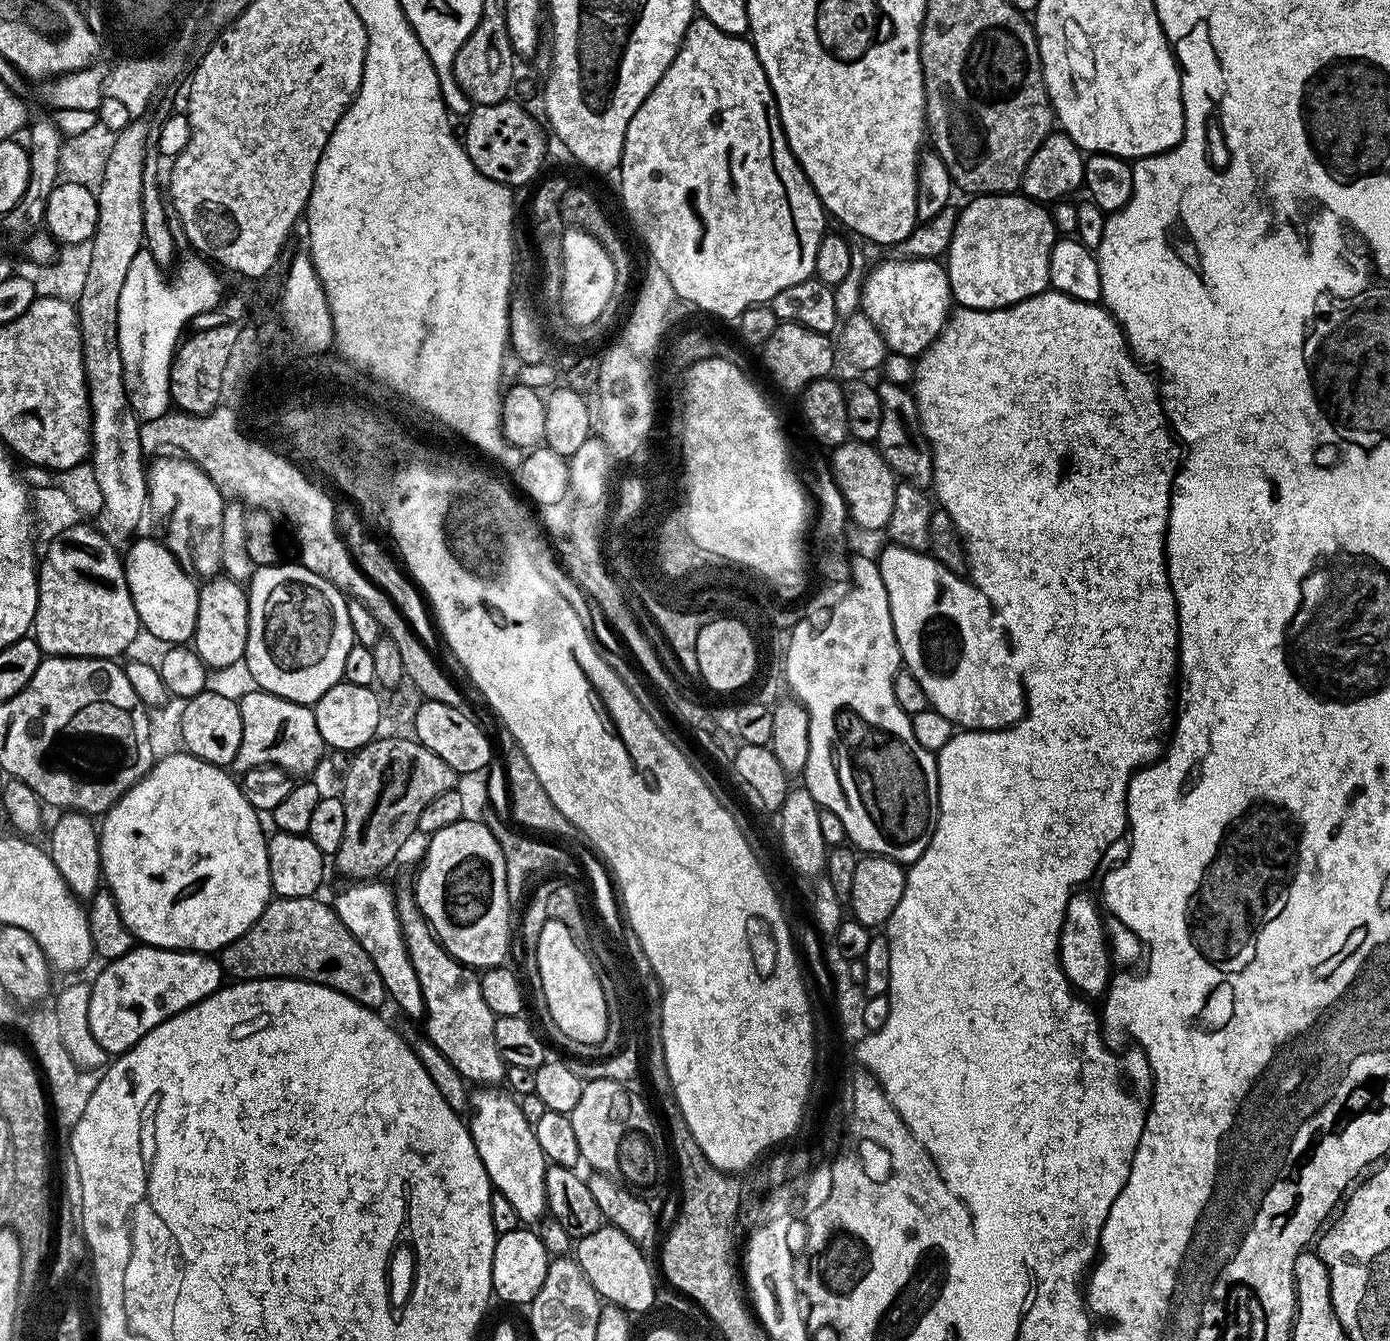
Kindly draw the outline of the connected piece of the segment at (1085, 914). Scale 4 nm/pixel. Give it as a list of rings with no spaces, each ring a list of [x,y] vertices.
[[[1077,889],[1068,899],[1059,934],[1060,965],[1069,984],[1081,995],[1095,1000],[1107,991],[1112,977],[1111,953],[1108,951],[1107,929],[1101,909],[1091,896]]]

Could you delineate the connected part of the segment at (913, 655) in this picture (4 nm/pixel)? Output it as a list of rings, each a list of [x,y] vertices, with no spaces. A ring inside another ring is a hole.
[[[888,546],[878,556],[878,563],[882,570],[882,582],[886,582],[890,598],[890,614],[896,644],[900,648],[900,659],[903,667],[918,678],[922,690],[926,690],[926,698],[932,709],[942,714],[942,718],[950,718],[953,726],[982,732],[1010,728],[1024,719],[1026,705],[1020,670],[1014,663],[1005,633],[994,623],[994,613],[986,594],[982,594],[971,579],[946,570],[946,566],[938,563],[936,557],[928,552]]]

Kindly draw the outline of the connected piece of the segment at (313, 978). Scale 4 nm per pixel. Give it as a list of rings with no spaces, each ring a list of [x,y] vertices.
[[[281,896],[268,901],[254,923],[243,934],[234,938],[218,953],[220,967],[228,972],[233,981],[242,980],[305,980],[311,984],[321,984],[327,988],[338,990],[338,994],[346,994],[354,1002],[373,1010],[383,1009],[388,1000],[388,991],[382,982],[382,974],[378,974],[378,966],[362,950],[358,938],[346,930],[346,926],[338,918],[335,907],[331,903],[323,904],[316,896],[306,898],[286,898]]]

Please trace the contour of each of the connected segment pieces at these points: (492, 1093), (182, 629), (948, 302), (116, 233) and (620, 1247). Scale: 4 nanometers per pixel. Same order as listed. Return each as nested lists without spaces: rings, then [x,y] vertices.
[[[480,1086],[471,1093],[470,1115],[466,1120],[468,1131],[472,1133],[478,1158],[482,1158],[482,1166],[486,1166],[493,1189],[501,1192],[510,1206],[518,1210],[521,1222],[540,1222],[548,1210],[544,1182],[548,1164],[542,1146],[538,1146],[535,1127],[522,1118],[519,1103],[507,1091],[500,1090],[496,1086]]]
[[[137,539],[126,553],[124,573],[143,631],[168,646],[184,646],[196,635],[198,584],[159,539]]]
[[[884,260],[864,280],[859,307],[881,332],[893,353],[919,357],[948,326],[954,301],[948,269],[940,260]]]
[[[136,118],[124,129],[116,132],[114,148],[106,159],[102,182],[95,191],[98,202],[98,226],[91,238],[93,257],[87,268],[86,281],[81,294],[76,299],[77,316],[80,320],[80,333],[83,334],[83,364],[87,374],[89,408],[92,412],[92,451],[90,460],[95,470],[98,484],[102,489],[104,508],[114,512],[120,524],[127,524],[128,530],[135,533],[148,512],[148,478],[141,446],[141,420],[133,410],[129,392],[125,384],[125,368],[122,366],[121,347],[118,344],[118,301],[121,298],[127,271],[134,262],[134,254],[145,247],[143,230],[142,172],[146,154],[147,126],[143,119]]]
[[[602,1226],[594,1234],[579,1237],[574,1244],[574,1259],[600,1295],[601,1301],[617,1304],[629,1314],[648,1312],[656,1304],[657,1281],[652,1281],[652,1268],[644,1257],[645,1249],[635,1244],[622,1230]]]

